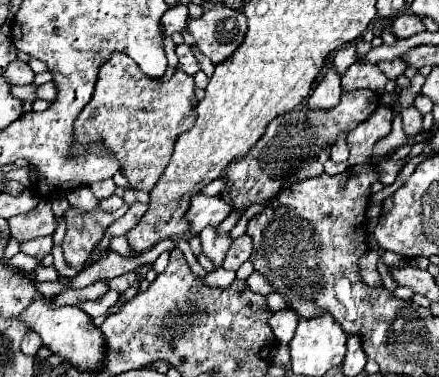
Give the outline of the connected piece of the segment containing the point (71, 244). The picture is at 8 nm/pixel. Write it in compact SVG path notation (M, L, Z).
M126 204L114 212L103 212L101 208L95 208L91 212L81 212L77 208L71 208L63 216L67 220L67 234L61 244L65 262L81 270L93 246L103 238L105 228L123 216L128 209L129 206Z

